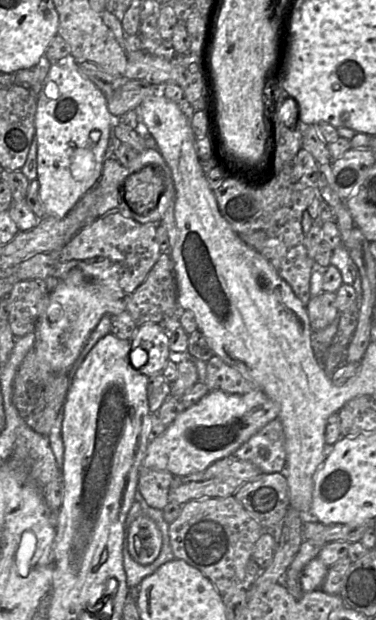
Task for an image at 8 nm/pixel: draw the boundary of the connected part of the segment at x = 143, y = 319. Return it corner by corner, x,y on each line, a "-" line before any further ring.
161,253
142,284
123,300
137,327
159,324
176,314
177,290
171,256

